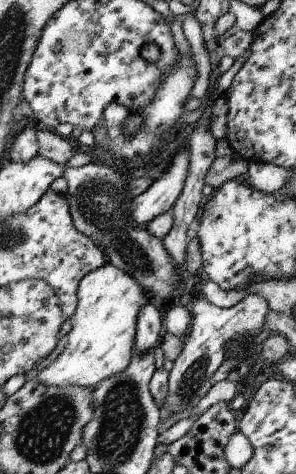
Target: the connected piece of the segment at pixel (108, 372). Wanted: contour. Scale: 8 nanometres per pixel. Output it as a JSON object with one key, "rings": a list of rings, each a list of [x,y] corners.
{"rings":[[[105,262],[94,271],[88,272],[79,281],[77,298],[78,305],[64,332],[69,335],[67,348],[60,356],[47,359],[32,375],[42,385],[48,387],[77,385],[95,388],[101,381],[123,372],[132,359],[140,310],[151,300],[136,278],[109,262]]]}

